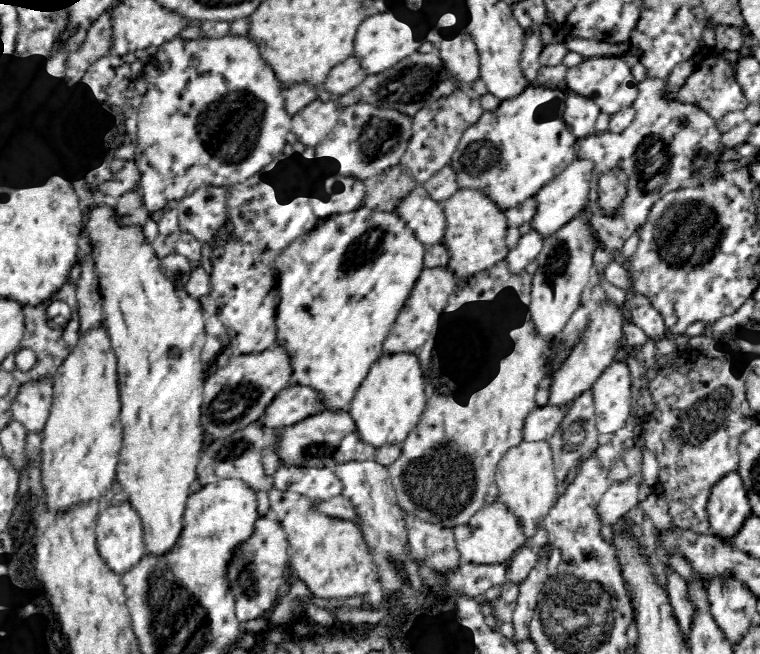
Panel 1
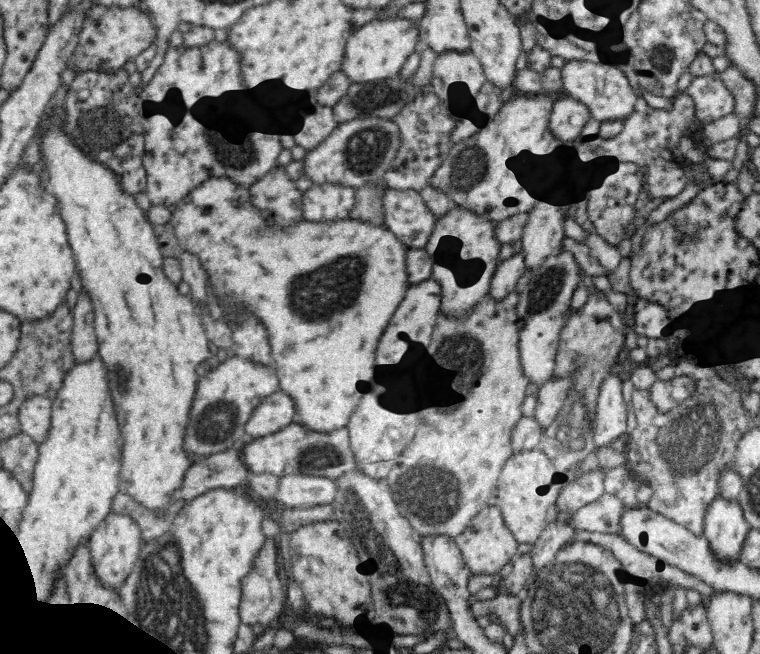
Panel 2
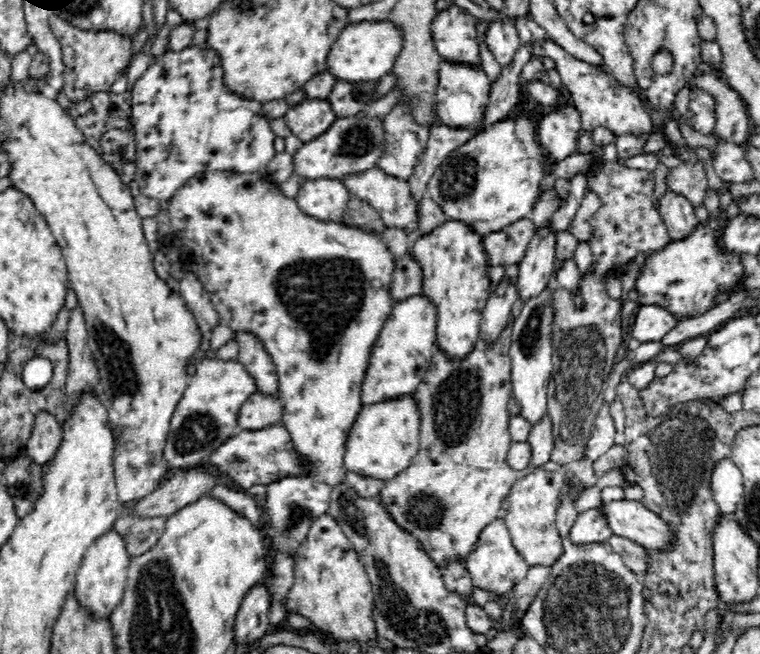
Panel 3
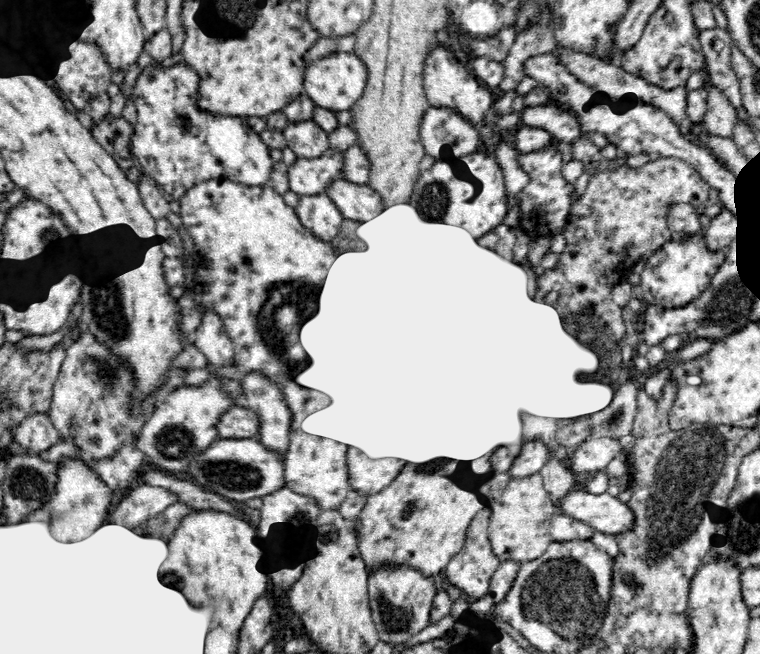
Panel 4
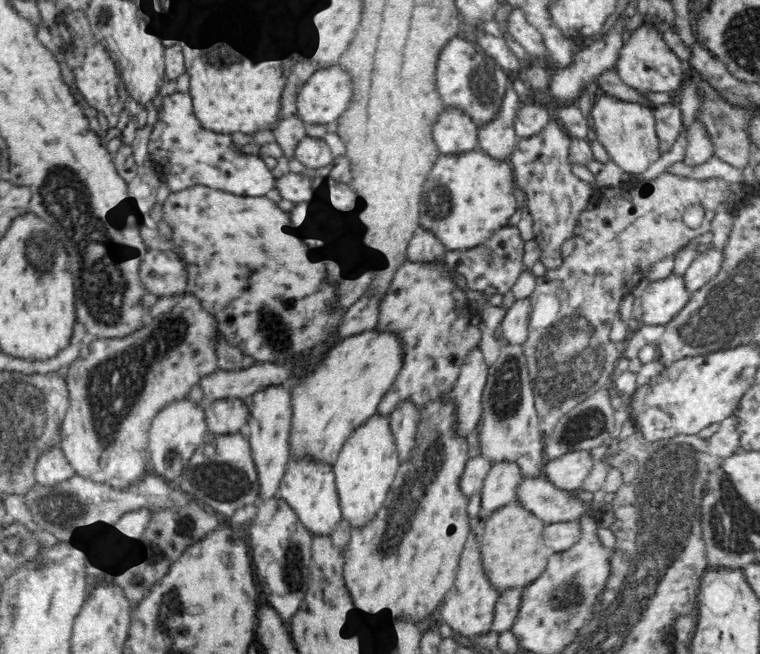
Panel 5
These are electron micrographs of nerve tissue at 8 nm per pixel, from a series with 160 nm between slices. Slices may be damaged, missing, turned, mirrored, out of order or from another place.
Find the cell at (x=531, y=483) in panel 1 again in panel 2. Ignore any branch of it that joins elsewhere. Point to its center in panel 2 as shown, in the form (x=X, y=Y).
(x=529, y=484)

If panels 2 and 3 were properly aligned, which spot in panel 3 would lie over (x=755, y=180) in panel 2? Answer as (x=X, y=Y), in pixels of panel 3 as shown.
(x=759, y=184)

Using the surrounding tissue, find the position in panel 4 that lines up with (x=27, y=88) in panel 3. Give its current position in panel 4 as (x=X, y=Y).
(x=25, y=83)

